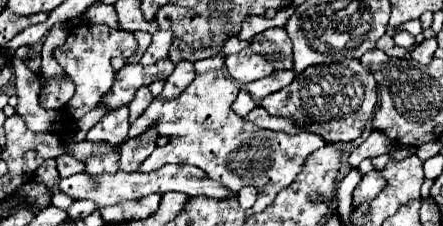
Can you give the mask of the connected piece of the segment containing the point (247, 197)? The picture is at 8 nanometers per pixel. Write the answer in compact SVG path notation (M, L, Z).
M243 187L243 189L237 193L237 199L239 199L239 203L241 203L243 209L251 209L253 203L257 201L257 195L259 195L257 187Z

